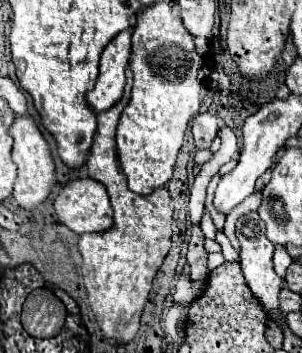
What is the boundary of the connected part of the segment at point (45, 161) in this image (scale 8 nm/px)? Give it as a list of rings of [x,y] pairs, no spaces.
[[[17,117],[13,127],[11,127],[11,135],[15,139],[13,143],[13,161],[19,169],[17,175],[17,183],[13,189],[13,197],[17,201],[17,205],[25,211],[35,211],[51,193],[53,183],[57,183],[55,177],[55,161],[51,155],[51,149],[43,137],[43,133],[39,131],[39,127],[35,125],[35,121],[31,117]]]

